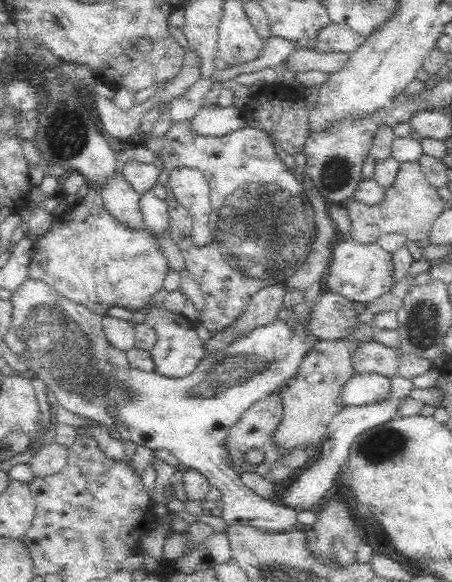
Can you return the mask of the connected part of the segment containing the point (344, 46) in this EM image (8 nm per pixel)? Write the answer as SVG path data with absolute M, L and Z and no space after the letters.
M332 23L322 32L319 32L315 50L325 53L346 53L354 52L363 42L364 36L352 30L347 24Z

